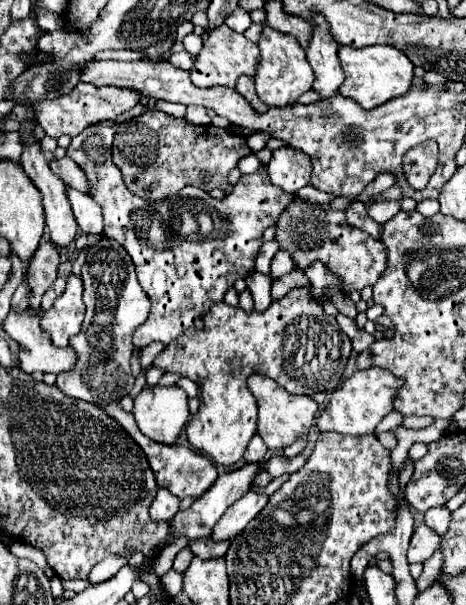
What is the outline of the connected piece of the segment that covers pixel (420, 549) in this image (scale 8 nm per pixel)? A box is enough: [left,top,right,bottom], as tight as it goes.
[407,524,441,564]

